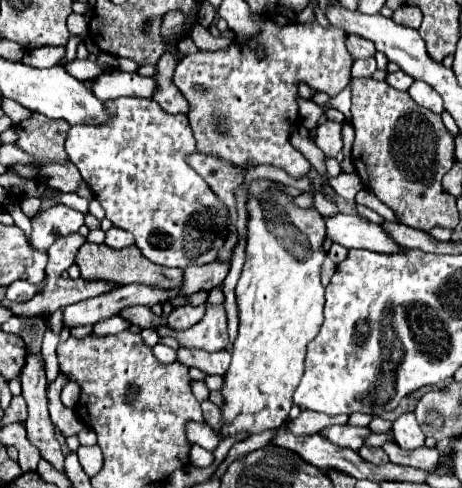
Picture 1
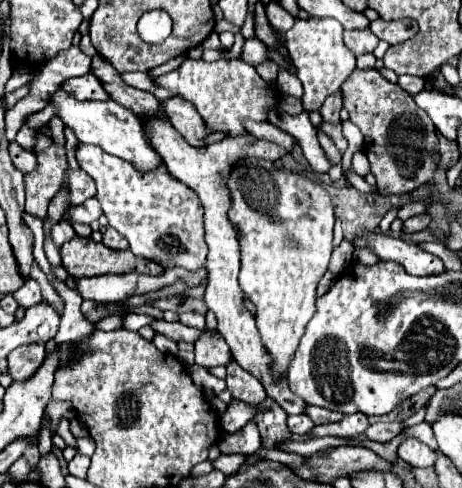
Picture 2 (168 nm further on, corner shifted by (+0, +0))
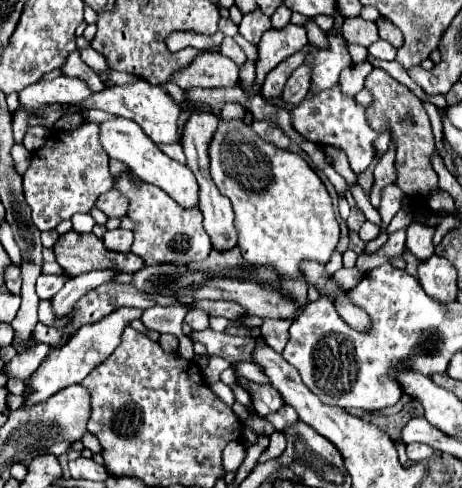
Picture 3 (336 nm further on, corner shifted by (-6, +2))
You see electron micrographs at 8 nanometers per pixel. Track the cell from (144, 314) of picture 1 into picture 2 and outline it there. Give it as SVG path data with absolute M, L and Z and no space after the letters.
M156 319L152 323L152 329L156 333L166 335L172 341L186 341L186 343L194 343L194 339L198 339L198 335L202 335L202 331L198 331L198 329L186 327L182 323L168 323L164 319Z

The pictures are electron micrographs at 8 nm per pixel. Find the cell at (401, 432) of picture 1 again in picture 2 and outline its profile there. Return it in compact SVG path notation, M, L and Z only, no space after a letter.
M408 437L400 443L398 447L398 457L406 463L410 463L412 467L434 467L434 459L436 459L436 451L428 449L424 443L420 443L414 437Z

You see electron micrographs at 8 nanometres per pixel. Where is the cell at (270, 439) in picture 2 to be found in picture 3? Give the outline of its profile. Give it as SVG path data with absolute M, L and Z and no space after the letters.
M238 377L238 383L250 393L252 387L252 407L258 415L268 415L268 413L276 413L284 407L284 401L280 397L280 393L276 393L276 389L272 389L270 385L256 385L252 381L244 381L242 377Z

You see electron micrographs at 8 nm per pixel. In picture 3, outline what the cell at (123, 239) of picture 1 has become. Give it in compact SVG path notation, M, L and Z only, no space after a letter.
M118 227L118 229L114 229L114 231L106 231L106 235L104 235L102 239L104 239L104 245L106 245L108 249L120 251L120 253L128 253L128 251L130 251L130 245L132 245L132 241L134 241L132 231L122 229L122 227Z

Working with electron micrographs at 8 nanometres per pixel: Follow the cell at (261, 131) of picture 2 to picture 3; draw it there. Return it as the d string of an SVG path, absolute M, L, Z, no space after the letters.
M228 103L228 105L224 105L220 117L224 117L224 119L246 119L246 111L238 103Z

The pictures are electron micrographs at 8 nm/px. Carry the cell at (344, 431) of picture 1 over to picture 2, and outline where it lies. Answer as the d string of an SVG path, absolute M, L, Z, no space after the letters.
M374 423L368 427L366 431L366 437L370 437L372 441L390 441L394 439L398 433L404 431L404 425L402 423Z

